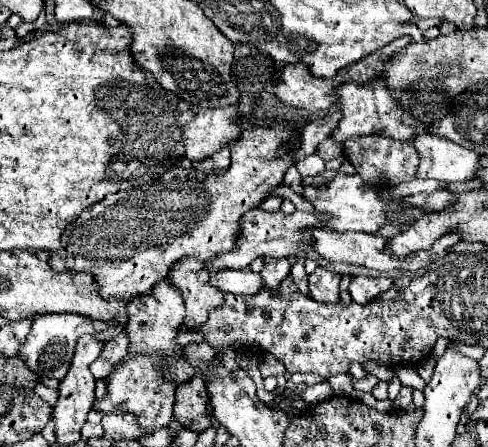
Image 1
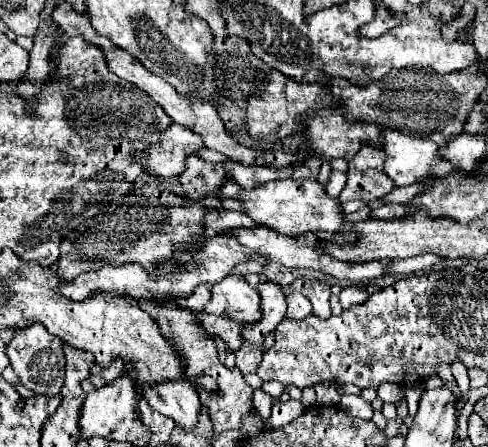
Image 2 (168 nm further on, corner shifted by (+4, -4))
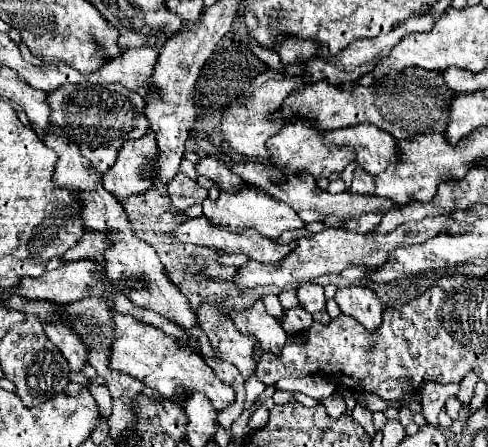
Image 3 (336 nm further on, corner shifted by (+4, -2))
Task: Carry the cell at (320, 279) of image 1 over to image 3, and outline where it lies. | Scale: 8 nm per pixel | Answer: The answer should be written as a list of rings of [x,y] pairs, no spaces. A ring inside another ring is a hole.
[[[303,283],[297,289],[297,297],[299,303],[305,307],[307,313],[311,313],[311,317],[315,321],[323,321],[327,323],[331,317],[325,311],[325,295],[323,295],[323,287],[315,285],[315,283]]]

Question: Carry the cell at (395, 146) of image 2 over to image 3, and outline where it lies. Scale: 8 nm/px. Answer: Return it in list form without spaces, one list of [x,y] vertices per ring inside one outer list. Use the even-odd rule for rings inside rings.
[[[371,123],[327,131],[327,141],[333,141],[335,145],[351,145],[357,153],[357,165],[363,165],[371,175],[379,175],[389,165],[399,165],[401,159],[399,141]]]

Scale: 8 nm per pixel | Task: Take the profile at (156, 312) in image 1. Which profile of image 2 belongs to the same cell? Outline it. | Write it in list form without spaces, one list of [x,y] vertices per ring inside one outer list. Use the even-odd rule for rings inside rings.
[[[165,381],[155,387],[143,385],[143,397],[165,417],[171,417],[181,429],[193,431],[199,421],[199,391],[189,381]]]

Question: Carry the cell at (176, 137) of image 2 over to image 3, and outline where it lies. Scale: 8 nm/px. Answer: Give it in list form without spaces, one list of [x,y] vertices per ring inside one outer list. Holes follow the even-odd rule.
[[[147,131],[141,139],[125,141],[117,163],[105,173],[103,187],[113,193],[119,201],[133,193],[143,193],[153,185],[151,161],[157,159],[159,149],[155,141],[155,133]]]

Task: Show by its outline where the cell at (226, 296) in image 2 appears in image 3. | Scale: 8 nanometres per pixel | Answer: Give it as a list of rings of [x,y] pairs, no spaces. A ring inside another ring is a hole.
[[[257,299],[247,309],[227,309],[227,313],[239,331],[253,335],[259,341],[263,351],[279,353],[279,349],[283,349],[283,345],[287,343],[287,333],[283,331],[281,323],[277,323],[275,317],[265,311],[261,299]]]

